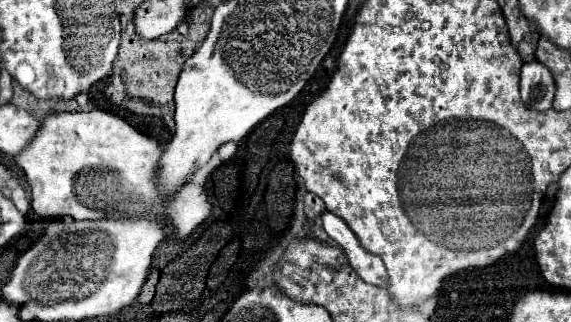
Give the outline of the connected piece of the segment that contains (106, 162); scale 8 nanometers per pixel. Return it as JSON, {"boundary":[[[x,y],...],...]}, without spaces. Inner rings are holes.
{"boundary":[[[92,109],[88,113],[82,113],[82,111],[76,111],[76,113],[52,113],[52,115],[46,115],[40,123],[40,129],[38,133],[34,135],[34,139],[30,141],[30,145],[26,145],[26,149],[20,151],[20,155],[16,155],[16,163],[18,167],[24,171],[26,179],[28,179],[28,185],[30,185],[30,197],[32,197],[32,209],[34,213],[38,213],[40,217],[64,217],[64,215],[72,215],[74,219],[82,221],[82,219],[100,219],[100,217],[136,217],[136,215],[148,215],[152,213],[154,205],[158,205],[158,199],[156,199],[156,185],[154,185],[154,171],[156,171],[156,163],[158,163],[158,157],[160,157],[162,149],[160,145],[138,133],[136,129],[132,129],[122,117],[116,117],[108,111],[102,111],[102,109]]]}

